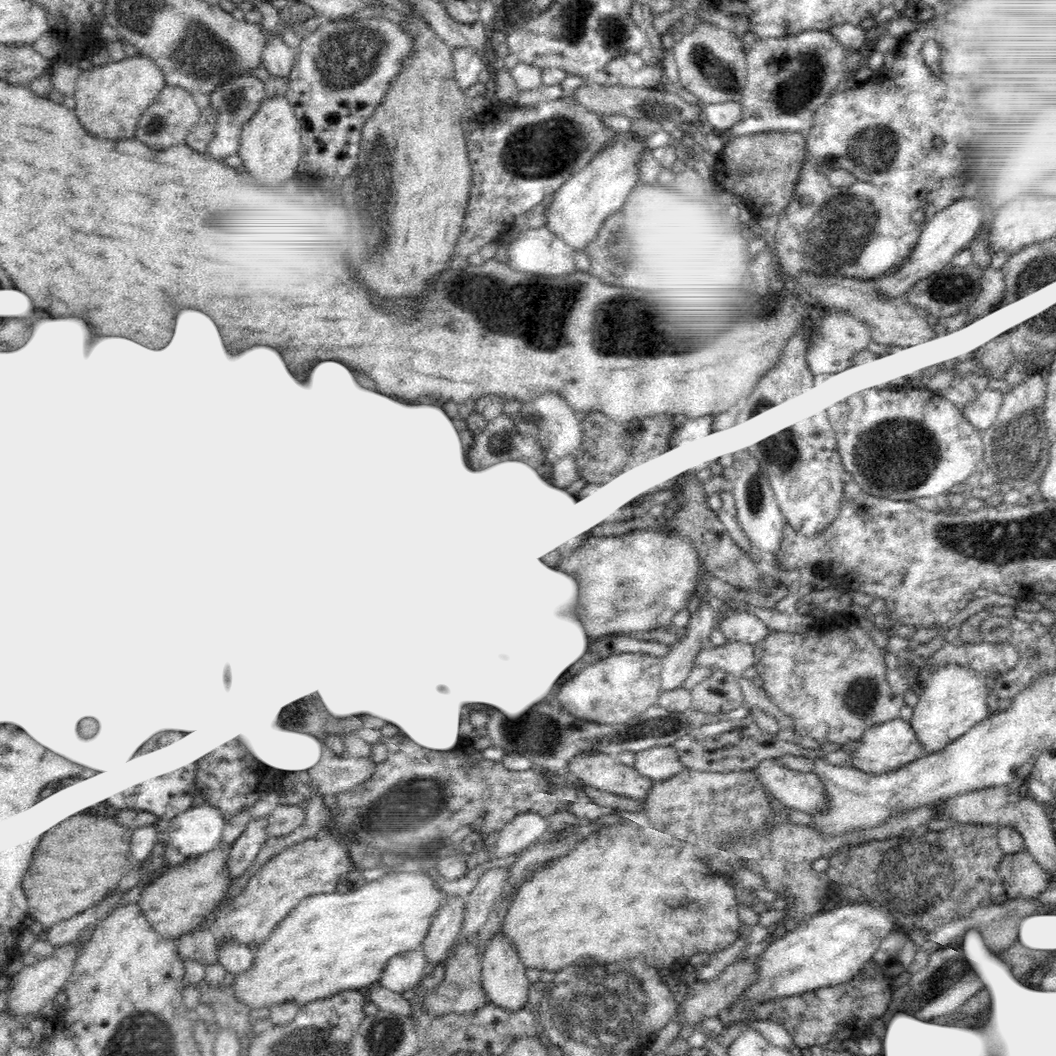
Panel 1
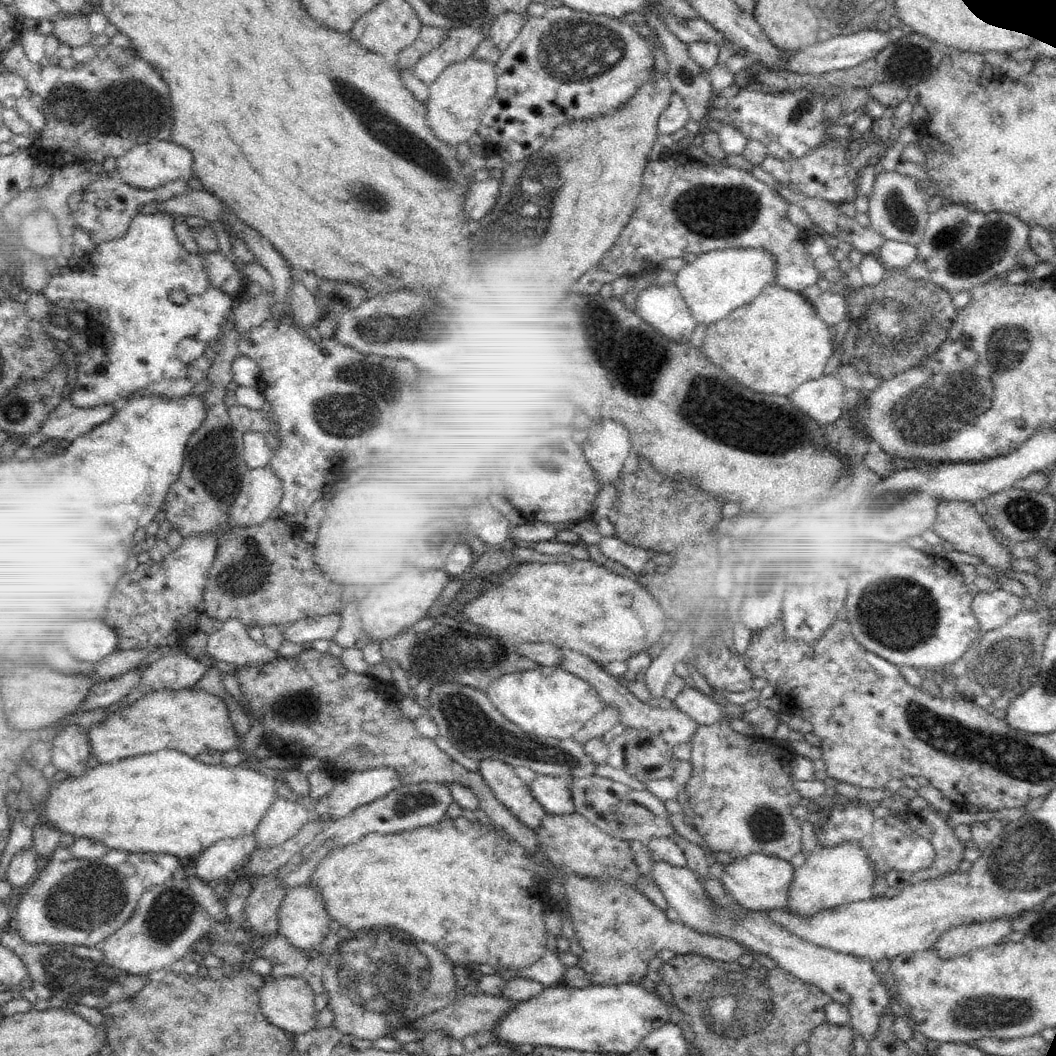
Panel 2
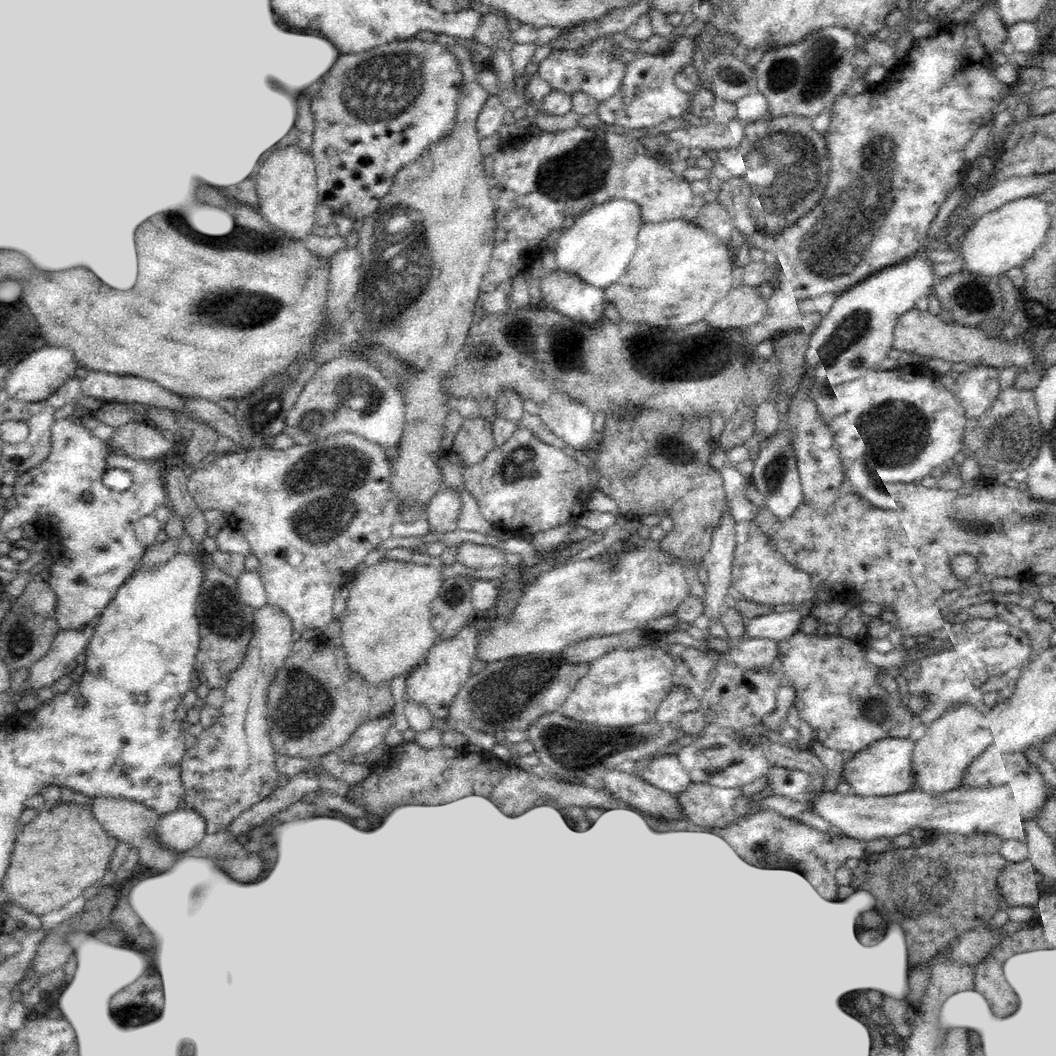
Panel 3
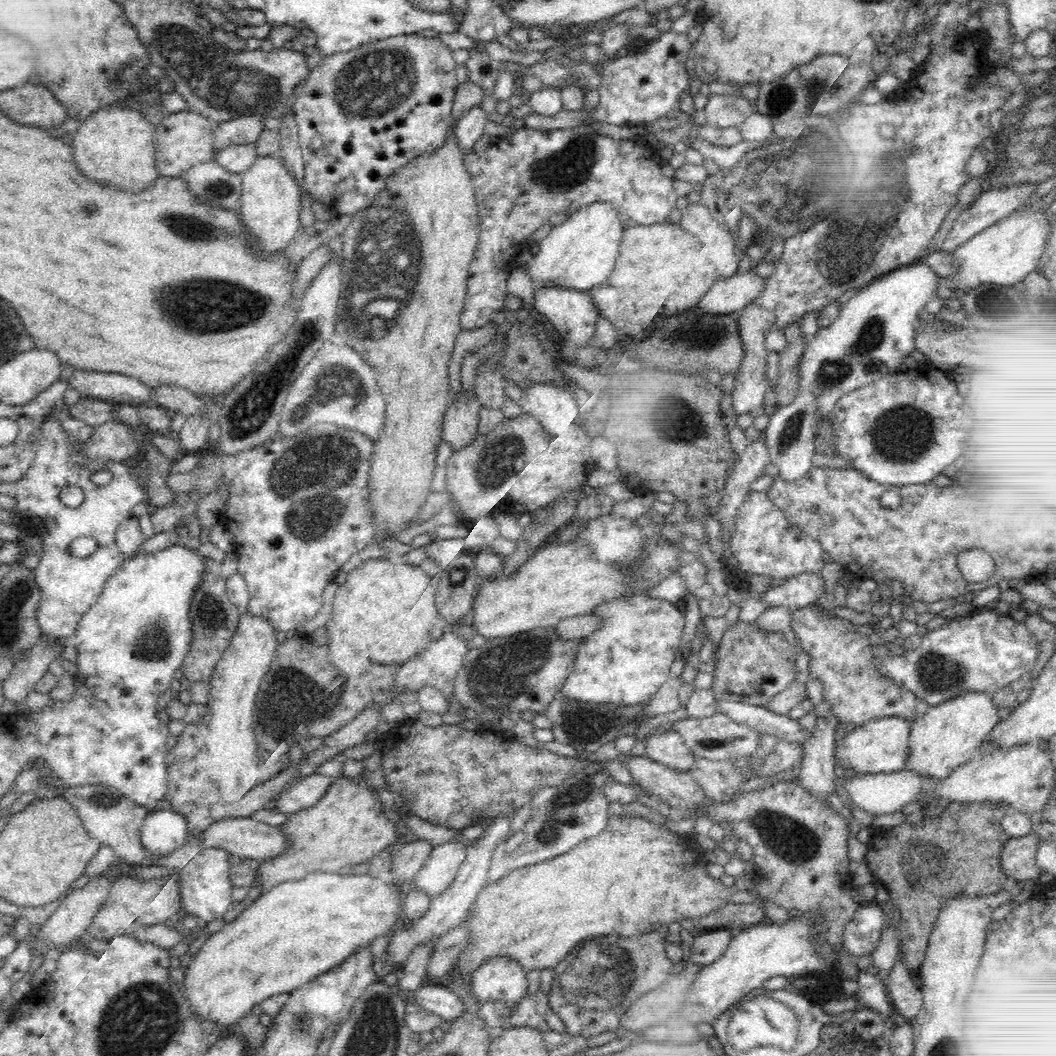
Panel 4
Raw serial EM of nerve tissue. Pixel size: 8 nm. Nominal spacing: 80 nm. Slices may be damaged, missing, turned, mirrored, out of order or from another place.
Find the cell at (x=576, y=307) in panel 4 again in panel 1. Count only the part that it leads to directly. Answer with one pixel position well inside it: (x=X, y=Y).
(x=538, y=251)

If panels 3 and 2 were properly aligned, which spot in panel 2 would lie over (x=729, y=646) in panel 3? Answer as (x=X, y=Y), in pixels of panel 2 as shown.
(x=662, y=705)

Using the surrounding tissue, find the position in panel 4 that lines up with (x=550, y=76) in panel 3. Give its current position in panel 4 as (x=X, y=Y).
(x=535, y=74)

